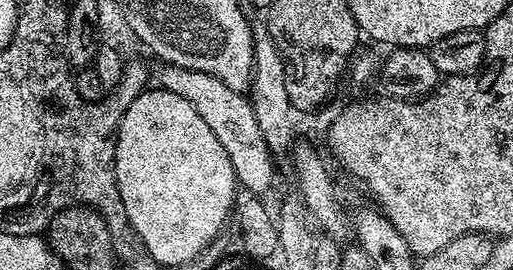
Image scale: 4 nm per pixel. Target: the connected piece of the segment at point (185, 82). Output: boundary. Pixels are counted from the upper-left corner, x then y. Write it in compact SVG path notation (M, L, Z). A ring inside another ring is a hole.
M161 65L158 68L158 71L155 71L156 86L160 90L175 93L179 97L183 97L183 101L190 103L195 109L195 113L199 113L199 117L203 117L203 121L207 121L211 133L215 133L215 137L219 137L219 145L223 145L223 149L227 149L227 157L231 157L231 165L233 166L233 172L237 174L238 184L254 197L264 196L266 194L264 191L273 183L275 157L270 153L267 141L264 140L263 133L260 132L259 121L255 119L250 100L242 92L223 85L223 81L219 81L219 77L211 77L211 73L192 71L186 67L172 65Z

